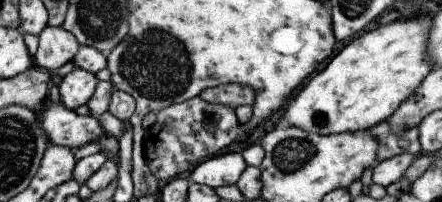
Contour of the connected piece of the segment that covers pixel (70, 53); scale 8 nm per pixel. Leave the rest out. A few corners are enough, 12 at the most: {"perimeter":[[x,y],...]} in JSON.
{"perimeter":[[61,26],[37,35],[34,66],[55,72],[72,61],[76,38]]}

